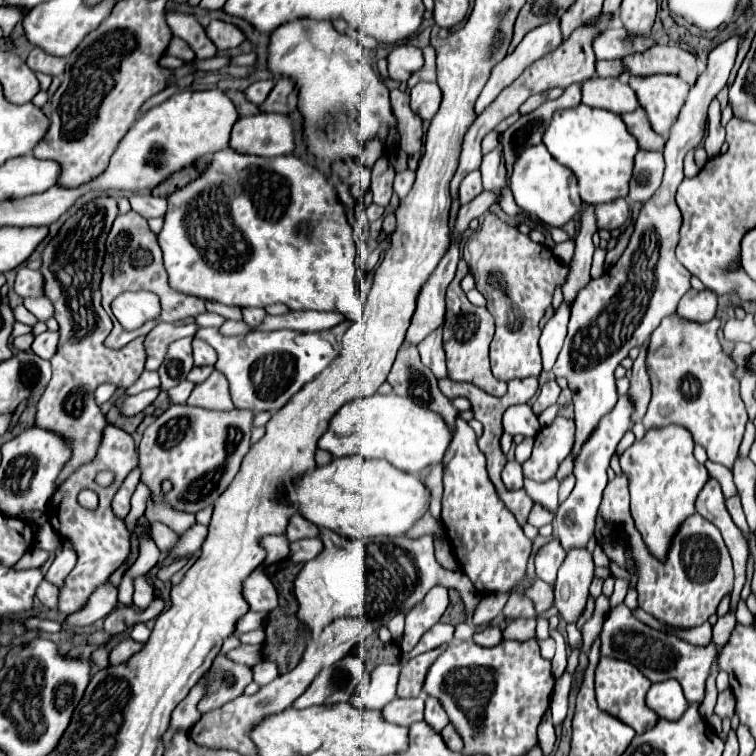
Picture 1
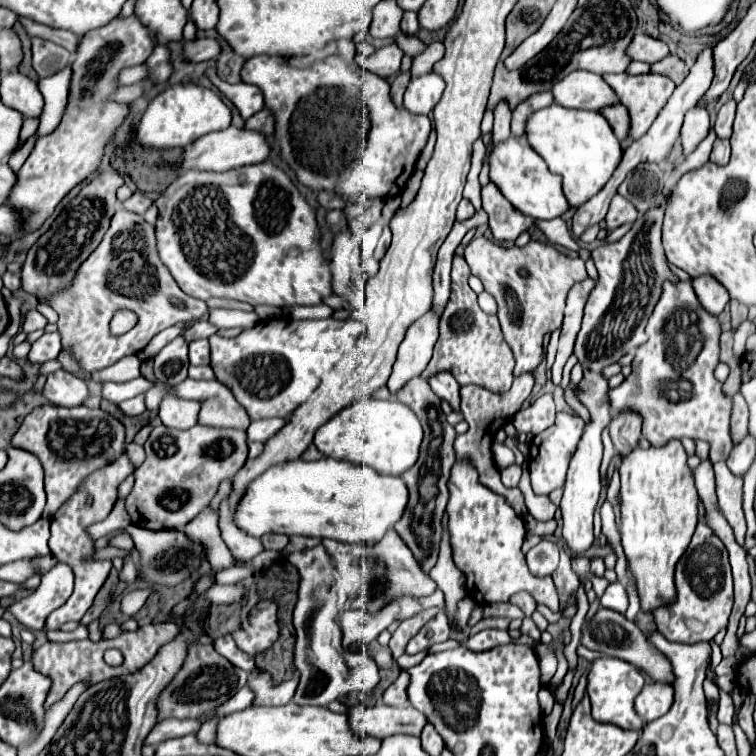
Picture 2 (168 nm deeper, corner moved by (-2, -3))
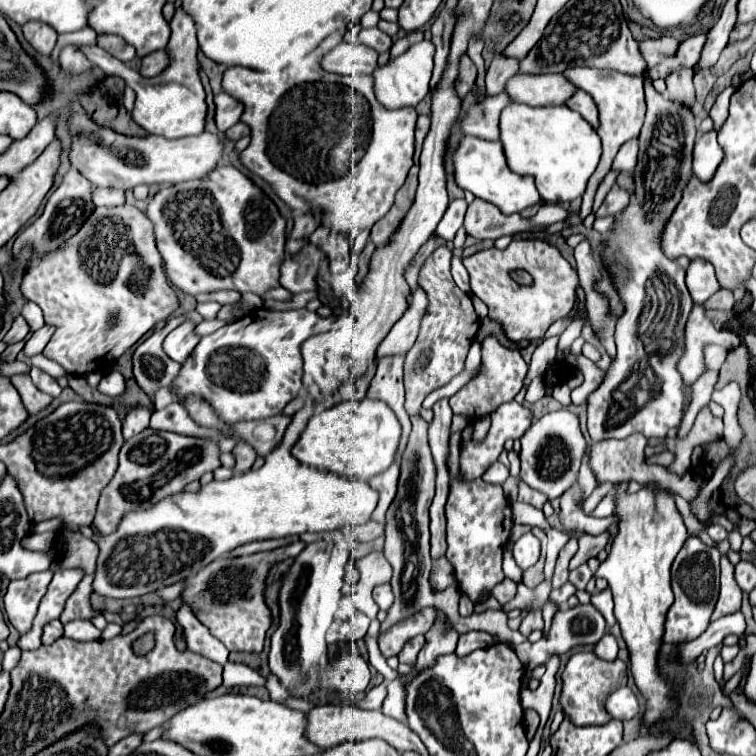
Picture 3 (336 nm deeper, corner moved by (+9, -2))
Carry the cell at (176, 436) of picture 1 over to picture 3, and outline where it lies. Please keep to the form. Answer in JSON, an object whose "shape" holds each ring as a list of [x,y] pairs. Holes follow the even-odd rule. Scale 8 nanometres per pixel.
{"shape":[[[146,428],[144,432],[136,434],[132,440],[124,442],[120,450],[120,466],[108,486],[102,490],[94,526],[102,532],[114,532],[116,524],[128,512],[140,512],[152,508],[162,498],[174,496],[184,490],[186,484],[200,480],[202,474],[214,472],[220,468],[220,448],[216,438],[196,438],[196,436],[182,436],[174,432],[156,432]]]}

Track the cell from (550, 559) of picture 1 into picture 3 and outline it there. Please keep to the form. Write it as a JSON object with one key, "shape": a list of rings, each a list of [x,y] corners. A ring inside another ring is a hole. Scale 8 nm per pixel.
{"shape":[[[528,532],[528,534],[524,534],[524,536],[514,544],[512,552],[514,552],[516,564],[518,564],[522,570],[528,570],[528,568],[534,566],[534,564],[538,562],[538,558],[540,558],[540,540],[538,540],[532,532]]]}

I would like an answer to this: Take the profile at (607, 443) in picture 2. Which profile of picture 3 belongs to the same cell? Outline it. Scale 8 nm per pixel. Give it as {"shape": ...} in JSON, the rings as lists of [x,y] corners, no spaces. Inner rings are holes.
{"shape":[[[562,383],[554,386],[552,397],[561,404],[567,406],[572,404],[570,394],[571,394],[571,390],[567,386],[567,384]]]}

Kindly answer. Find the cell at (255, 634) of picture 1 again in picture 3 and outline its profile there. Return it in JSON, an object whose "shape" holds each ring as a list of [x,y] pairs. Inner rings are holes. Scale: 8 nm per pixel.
{"shape":[[[296,540],[288,546],[258,552],[242,558],[218,558],[188,580],[182,600],[190,602],[198,620],[230,650],[230,652],[262,652],[266,630],[272,625],[272,614],[264,602],[264,580],[272,564],[294,558],[304,550],[304,542]]]}

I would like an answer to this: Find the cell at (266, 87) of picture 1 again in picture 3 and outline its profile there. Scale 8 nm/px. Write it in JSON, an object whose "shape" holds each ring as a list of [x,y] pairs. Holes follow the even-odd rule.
{"shape":[[[228,92],[216,94],[214,104],[216,104],[216,126],[220,132],[232,128],[240,120],[244,110],[244,106],[234,96],[228,96]]]}

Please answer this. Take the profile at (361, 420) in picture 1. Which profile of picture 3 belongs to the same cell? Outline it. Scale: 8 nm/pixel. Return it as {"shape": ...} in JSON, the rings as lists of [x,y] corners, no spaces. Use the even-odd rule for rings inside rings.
{"shape":[[[364,398],[360,402],[340,402],[322,414],[314,414],[300,440],[292,446],[292,456],[302,464],[336,472],[348,478],[370,480],[392,466],[400,444],[400,422],[388,404]]]}

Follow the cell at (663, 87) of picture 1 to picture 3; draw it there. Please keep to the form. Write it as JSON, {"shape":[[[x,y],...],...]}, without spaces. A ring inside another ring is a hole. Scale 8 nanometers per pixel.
{"shape":[[[568,68],[568,72],[564,72],[568,80],[572,80],[580,90],[588,92],[600,110],[600,128],[596,130],[600,140],[602,140],[602,158],[600,164],[596,168],[596,172],[592,174],[592,178],[588,180],[588,188],[582,196],[582,210],[580,210],[580,220],[584,220],[590,212],[592,212],[592,202],[594,202],[594,194],[602,182],[602,178],[610,172],[610,164],[616,156],[616,152],[620,150],[620,146],[624,142],[628,142],[630,138],[636,138],[640,134],[640,128],[644,124],[644,86],[642,86],[642,76],[630,76],[630,74],[622,74],[616,70],[596,70],[596,68]]]}

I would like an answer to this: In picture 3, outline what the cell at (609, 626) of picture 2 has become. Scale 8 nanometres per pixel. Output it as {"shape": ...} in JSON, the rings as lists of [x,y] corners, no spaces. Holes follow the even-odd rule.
{"shape":[[[578,604],[576,608],[570,610],[560,610],[556,612],[554,620],[552,620],[552,628],[548,632],[546,638],[530,644],[528,640],[524,644],[518,644],[514,648],[514,652],[518,654],[520,662],[524,664],[526,670],[536,668],[538,664],[544,664],[552,654],[564,654],[574,646],[586,646],[586,644],[596,644],[596,640],[606,632],[606,620],[602,618],[602,614],[592,606],[592,604]]]}

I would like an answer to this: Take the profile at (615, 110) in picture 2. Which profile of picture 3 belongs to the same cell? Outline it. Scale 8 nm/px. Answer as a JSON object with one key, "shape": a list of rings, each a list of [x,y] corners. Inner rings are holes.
{"shape":[[[578,90],[568,102],[566,102],[568,108],[576,110],[578,114],[582,114],[582,118],[592,126],[592,128],[598,128],[598,108],[596,108],[596,102],[584,92],[584,90]]]}

